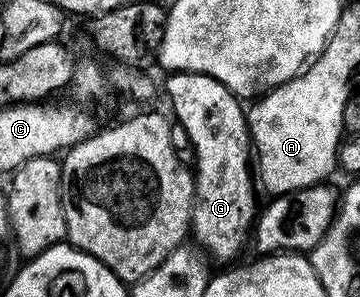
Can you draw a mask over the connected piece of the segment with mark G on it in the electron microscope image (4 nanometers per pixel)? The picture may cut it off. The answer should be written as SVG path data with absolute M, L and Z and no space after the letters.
M171 72L166 78L164 93L170 96L170 105L178 116L175 117L177 124L188 131L188 139L192 139L194 148L194 214L190 217L192 237L199 241L197 244L211 258L214 256L218 261L230 261L251 240L256 214L260 209L260 201L258 205L258 197L254 194L256 177L252 172L252 146L250 130L246 127L246 109L224 83L207 74Z

